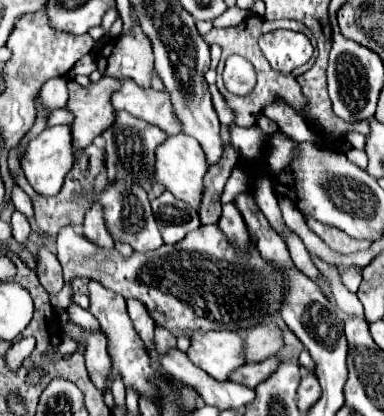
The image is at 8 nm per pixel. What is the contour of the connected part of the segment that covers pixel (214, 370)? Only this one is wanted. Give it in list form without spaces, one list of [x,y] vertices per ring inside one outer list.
[[[208,332],[206,336],[194,334],[186,354],[198,368],[202,368],[212,378],[222,380],[222,382],[230,380],[230,374],[246,362],[244,360],[244,340],[242,340],[242,336],[238,332]]]

